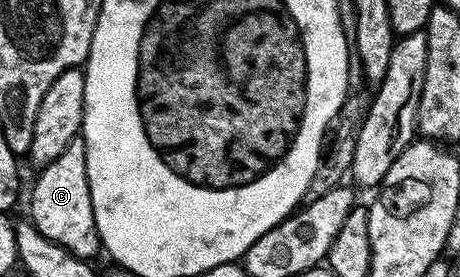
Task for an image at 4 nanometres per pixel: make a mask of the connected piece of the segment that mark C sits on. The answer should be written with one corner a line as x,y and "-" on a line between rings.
76,137
47,167
37,172
38,180
30,191
29,222
48,241
63,247
78,259
93,260
93,255
100,251
100,240
96,229
96,217
92,209
90,182
88,181
88,161
86,160
86,143

